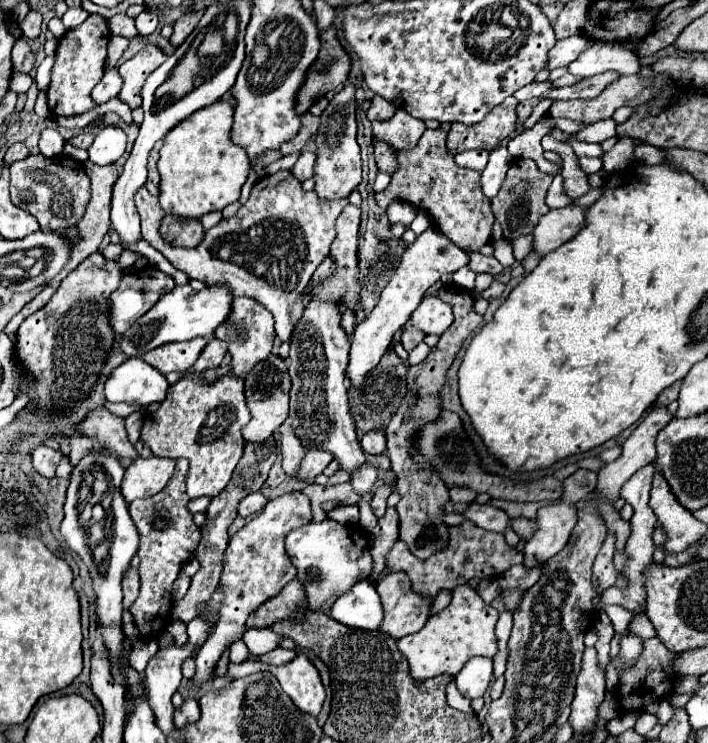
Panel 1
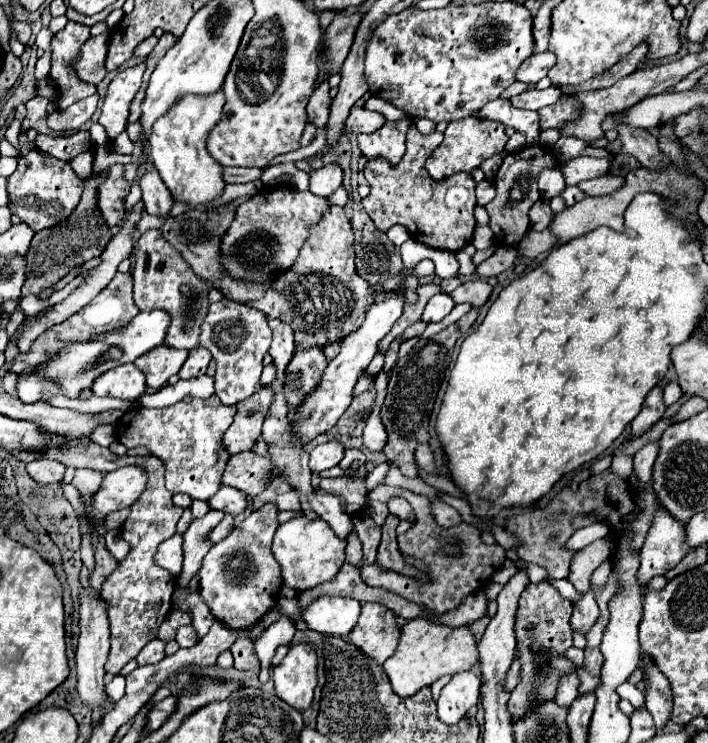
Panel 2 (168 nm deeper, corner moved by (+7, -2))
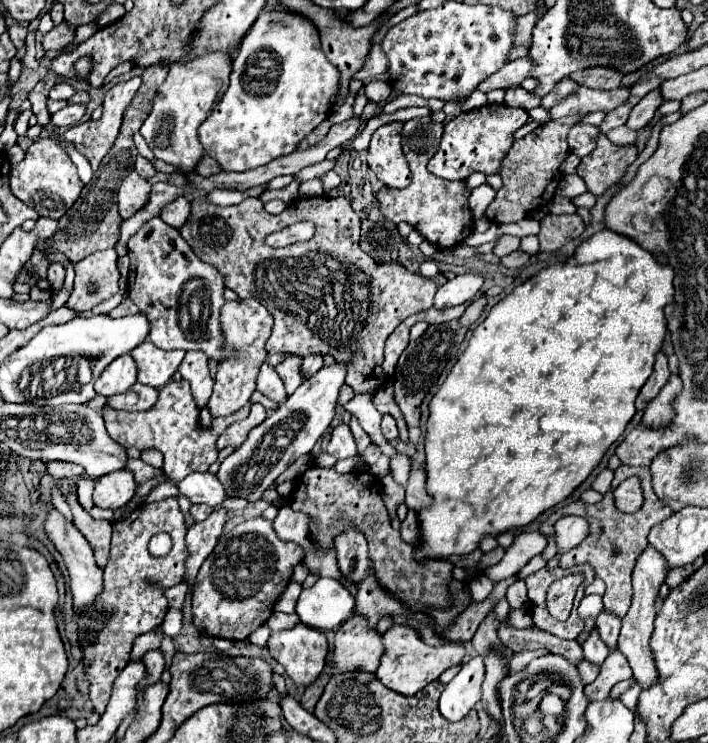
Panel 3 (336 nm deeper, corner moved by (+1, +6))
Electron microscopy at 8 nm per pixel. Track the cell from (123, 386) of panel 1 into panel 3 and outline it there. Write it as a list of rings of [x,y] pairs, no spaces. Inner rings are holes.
[[[120,355],[114,363],[110,363],[102,375],[98,377],[94,389],[98,395],[110,397],[128,391],[130,385],[136,381],[136,363],[130,355]]]

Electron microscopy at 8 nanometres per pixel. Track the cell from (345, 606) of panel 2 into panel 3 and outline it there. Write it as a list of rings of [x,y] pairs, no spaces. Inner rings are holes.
[[[320,577],[296,599],[296,615],[314,629],[334,629],[354,611],[354,597],[334,579]]]

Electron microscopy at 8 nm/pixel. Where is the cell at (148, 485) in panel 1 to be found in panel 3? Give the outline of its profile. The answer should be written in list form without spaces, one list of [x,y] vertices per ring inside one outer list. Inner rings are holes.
[[[128,469],[114,471],[110,475],[104,475],[94,485],[94,505],[102,509],[120,509],[124,507],[136,491],[134,475]]]

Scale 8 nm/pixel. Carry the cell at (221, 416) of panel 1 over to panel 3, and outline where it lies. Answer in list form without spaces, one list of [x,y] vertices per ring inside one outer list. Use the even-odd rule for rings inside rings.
[[[170,381],[160,389],[160,399],[152,409],[142,411],[142,413],[126,413],[126,411],[116,411],[110,405],[106,405],[102,411],[102,417],[106,421],[106,431],[108,431],[110,439],[114,439],[124,449],[128,449],[128,447],[136,447],[138,451],[158,449],[164,455],[166,475],[174,483],[178,483],[192,471],[208,471],[208,467],[218,457],[216,439],[228,425],[248,417],[248,411],[250,411],[250,405],[242,407],[234,415],[212,419],[212,427],[202,429],[200,427],[200,411],[196,409],[196,403],[192,399],[190,385],[186,381]]]

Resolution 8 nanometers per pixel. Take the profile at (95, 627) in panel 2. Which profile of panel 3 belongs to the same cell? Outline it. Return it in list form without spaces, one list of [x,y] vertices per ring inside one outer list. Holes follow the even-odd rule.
[[[56,509],[48,511],[44,529],[46,529],[48,539],[54,543],[56,551],[64,559],[64,565],[66,565],[66,569],[70,573],[70,589],[72,589],[72,595],[74,595],[74,609],[80,609],[88,601],[94,601],[96,595],[100,595],[100,591],[102,591],[102,569],[96,565],[92,549],[86,543],[84,535],[70,521],[66,521],[62,513],[58,513]]]

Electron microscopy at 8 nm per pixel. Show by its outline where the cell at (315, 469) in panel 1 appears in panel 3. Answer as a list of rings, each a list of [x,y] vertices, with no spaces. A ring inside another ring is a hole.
[[[340,423],[340,425],[334,427],[326,451],[328,451],[332,457],[336,457],[336,459],[346,459],[346,457],[354,457],[354,455],[358,455],[354,437],[352,437],[352,431],[350,431],[348,425]]]

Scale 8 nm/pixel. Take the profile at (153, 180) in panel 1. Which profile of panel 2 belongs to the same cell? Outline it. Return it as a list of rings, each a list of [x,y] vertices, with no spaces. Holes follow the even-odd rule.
[[[154,167],[142,175],[140,187],[142,187],[142,201],[146,211],[152,215],[168,215],[174,201]]]

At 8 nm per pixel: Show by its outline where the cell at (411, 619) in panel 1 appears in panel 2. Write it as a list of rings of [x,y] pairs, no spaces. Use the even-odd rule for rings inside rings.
[[[364,603],[362,615],[348,635],[348,639],[360,647],[368,657],[384,663],[400,643],[400,627],[396,613],[388,611],[380,603]]]

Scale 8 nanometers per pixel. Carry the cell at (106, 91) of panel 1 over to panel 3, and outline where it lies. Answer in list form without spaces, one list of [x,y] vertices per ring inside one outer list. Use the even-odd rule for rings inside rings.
[[[66,105],[64,109],[60,109],[58,113],[54,113],[50,117],[50,125],[54,125],[54,127],[72,127],[72,125],[80,123],[84,113],[86,113],[84,105]]]

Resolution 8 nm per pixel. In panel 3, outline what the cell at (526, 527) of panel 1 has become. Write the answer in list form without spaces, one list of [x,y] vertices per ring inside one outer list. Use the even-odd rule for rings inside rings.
[[[620,465],[614,473],[614,481],[610,485],[610,491],[604,495],[604,499],[596,505],[586,505],[582,501],[574,501],[574,503],[568,503],[566,507],[558,509],[556,513],[552,513],[540,527],[542,533],[548,535],[548,547],[544,549],[542,557],[544,559],[552,559],[558,555],[558,547],[556,547],[556,541],[554,541],[554,523],[560,519],[560,517],[566,517],[566,515],[580,515],[584,517],[588,523],[590,523],[590,535],[574,549],[566,551],[566,557],[560,557],[560,567],[568,569],[568,567],[574,567],[574,565],[580,565],[580,563],[590,563],[596,571],[596,577],[604,579],[606,583],[606,593],[604,593],[604,609],[606,611],[612,611],[616,613],[618,617],[624,617],[626,611],[630,609],[630,601],[632,601],[632,569],[634,569],[634,563],[638,559],[638,555],[646,549],[648,541],[648,533],[654,525],[662,523],[664,519],[668,519],[672,515],[670,507],[666,507],[658,497],[656,493],[652,491],[652,483],[650,483],[650,469],[648,467],[632,467],[632,465]],[[632,475],[638,475],[642,479],[642,489],[644,489],[644,507],[636,513],[620,513],[616,507],[614,507],[614,497],[612,497],[612,491],[628,477]]]

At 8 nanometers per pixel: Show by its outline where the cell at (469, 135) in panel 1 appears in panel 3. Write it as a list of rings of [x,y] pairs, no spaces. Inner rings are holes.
[[[484,105],[480,109],[460,113],[456,119],[446,123],[440,149],[430,159],[428,171],[450,181],[462,181],[476,171],[484,175],[500,173],[502,161],[514,145],[514,133],[526,125],[526,121],[528,113],[524,109],[514,109],[508,105]]]

